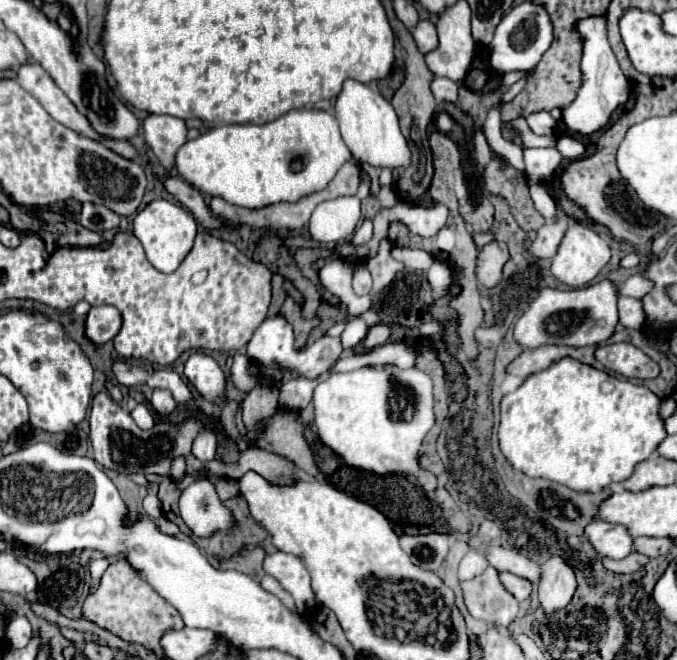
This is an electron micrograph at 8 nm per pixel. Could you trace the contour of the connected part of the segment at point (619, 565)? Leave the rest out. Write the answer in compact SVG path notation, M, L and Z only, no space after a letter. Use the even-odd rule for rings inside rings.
M631 553L631 555L627 555L625 559L619 559L619 561L605 557L605 559L603 559L603 567L609 569L611 573L635 573L635 571L639 571L647 561L649 561L649 559L647 559L645 555L641 555L641 553Z

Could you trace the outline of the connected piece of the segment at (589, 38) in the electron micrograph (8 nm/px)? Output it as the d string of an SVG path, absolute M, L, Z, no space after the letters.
M585 17L575 23L575 31L583 43L583 59L581 59L581 87L577 99L563 109L563 121L571 131L589 135L607 125L611 113L629 99L629 79L623 75L609 39L607 39L607 19L605 17Z

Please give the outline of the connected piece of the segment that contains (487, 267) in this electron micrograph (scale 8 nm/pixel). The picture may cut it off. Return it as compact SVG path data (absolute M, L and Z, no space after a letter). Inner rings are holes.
M491 241L479 249L477 255L477 281L483 287L495 287L497 281L501 279L501 269L505 261L509 259L507 245L503 241Z

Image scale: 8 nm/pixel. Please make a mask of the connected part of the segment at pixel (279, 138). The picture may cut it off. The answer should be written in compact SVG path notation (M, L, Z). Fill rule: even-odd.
M301 107L267 125L221 125L187 141L177 151L177 171L201 193L221 197L237 207L261 209L281 201L297 203L305 195L323 191L351 157L339 135L335 115L331 111ZM295 155L307 159L305 169L299 173L293 173L289 167Z

